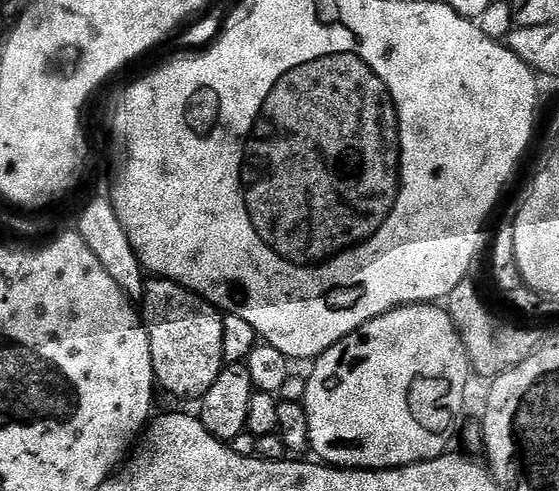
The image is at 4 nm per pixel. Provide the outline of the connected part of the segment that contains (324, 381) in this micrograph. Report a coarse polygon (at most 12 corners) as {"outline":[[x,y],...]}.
{"outline":[[401,305],[309,366],[310,449],[340,469],[447,452],[470,360]]}

